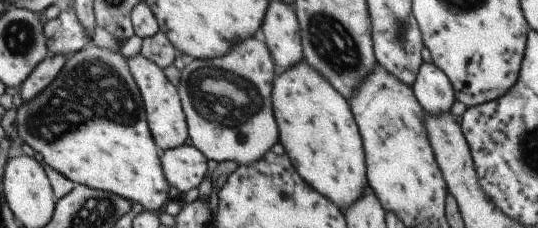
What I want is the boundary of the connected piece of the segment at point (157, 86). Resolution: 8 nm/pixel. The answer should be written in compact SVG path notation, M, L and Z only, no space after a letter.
M141 52L127 61L143 94L147 116L187 116L179 89L168 80L165 69Z

